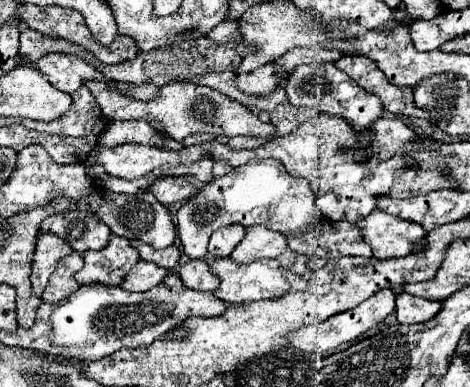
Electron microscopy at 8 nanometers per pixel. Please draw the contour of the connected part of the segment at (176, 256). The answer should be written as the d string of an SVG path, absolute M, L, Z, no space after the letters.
M132 240L130 244L140 252L140 258L142 258L142 260L154 262L154 264L166 268L166 270L176 268L178 262L180 262L180 250L178 250L178 246L174 246L174 244L168 246L168 248L162 248L162 250L156 250L156 248L152 248L150 244L144 244L144 242L140 242L140 240Z

